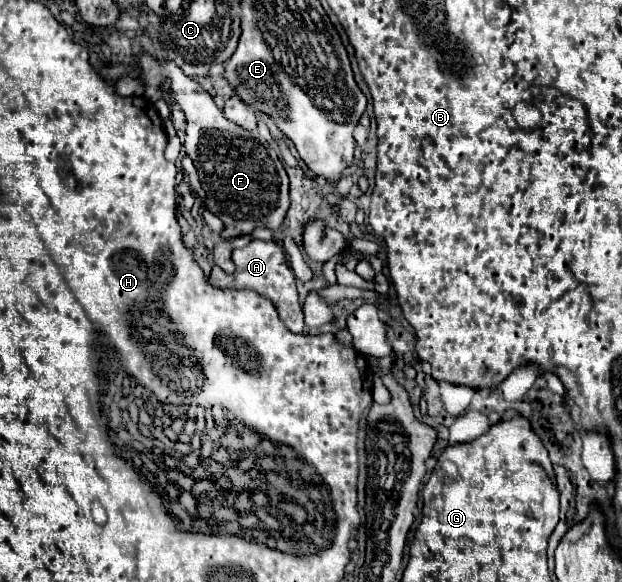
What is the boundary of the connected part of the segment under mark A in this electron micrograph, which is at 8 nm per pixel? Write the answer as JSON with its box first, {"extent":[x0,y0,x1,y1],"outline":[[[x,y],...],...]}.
{"extent":[208,240,304,332],"outline":[[[252,240],[242,250],[232,252],[232,262],[236,264],[234,274],[224,274],[218,266],[212,268],[212,274],[210,274],[208,280],[214,288],[222,288],[222,290],[224,288],[236,288],[236,290],[248,288],[248,290],[254,290],[254,292],[272,300],[280,320],[286,324],[288,330],[292,330],[292,332],[304,330],[304,316],[302,316],[302,306],[300,306],[296,284],[294,284],[294,274],[288,268],[288,260],[284,256],[284,250],[274,240],[270,240],[270,242]]]}

